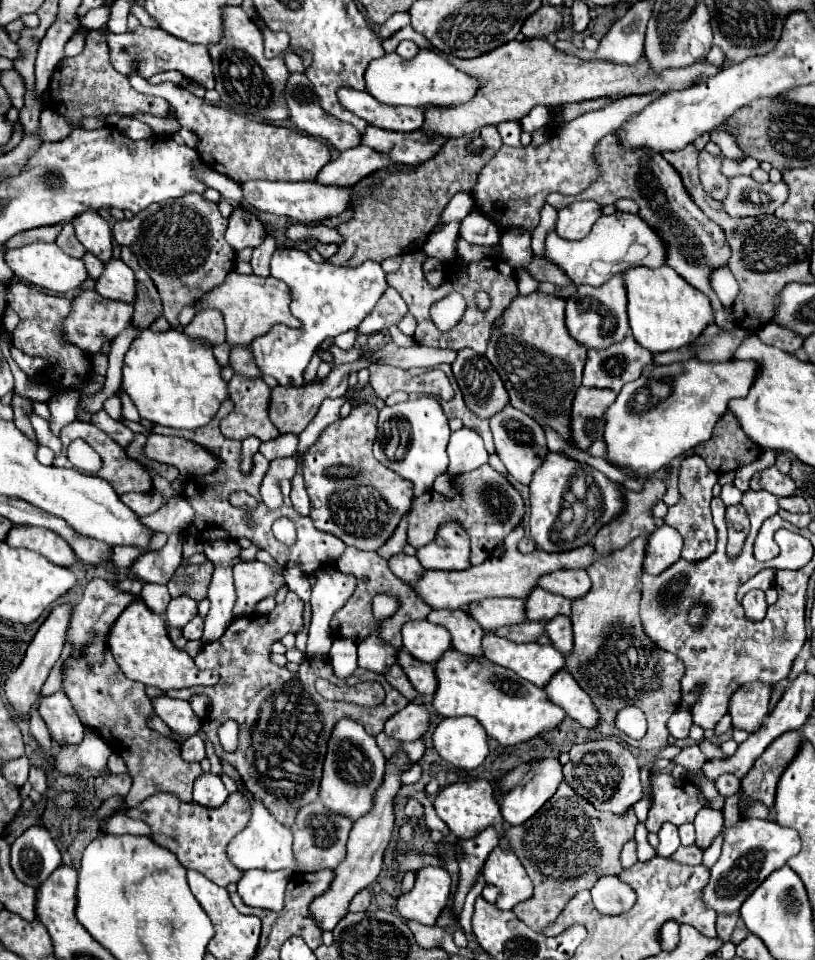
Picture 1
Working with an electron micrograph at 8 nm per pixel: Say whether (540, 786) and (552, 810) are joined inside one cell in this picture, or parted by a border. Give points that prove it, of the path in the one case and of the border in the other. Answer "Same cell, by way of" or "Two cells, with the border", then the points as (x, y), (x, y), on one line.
Two cells, with the border (508, 826), (519, 826), (532, 818), (554, 796), (559, 785), (564, 781)

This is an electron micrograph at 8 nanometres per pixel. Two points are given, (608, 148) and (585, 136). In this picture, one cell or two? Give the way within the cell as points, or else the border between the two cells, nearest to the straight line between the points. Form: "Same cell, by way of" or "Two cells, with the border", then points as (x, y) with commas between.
Two cells, with the border (547, 203), (547, 197), (550, 194), (558, 193), (566, 196), (580, 194), (580, 192), (589, 188), (600, 177), (593, 151), (601, 139), (613, 134)

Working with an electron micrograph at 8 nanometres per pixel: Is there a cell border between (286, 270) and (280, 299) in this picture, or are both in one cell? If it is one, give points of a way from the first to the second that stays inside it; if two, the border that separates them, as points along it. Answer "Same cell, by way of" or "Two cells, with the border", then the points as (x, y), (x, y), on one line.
Two cells, with the border (265, 336), (278, 324), (285, 324), (295, 329), (302, 327), (300, 320), (291, 313), (292, 297), (290, 287), (285, 282), (270, 275)

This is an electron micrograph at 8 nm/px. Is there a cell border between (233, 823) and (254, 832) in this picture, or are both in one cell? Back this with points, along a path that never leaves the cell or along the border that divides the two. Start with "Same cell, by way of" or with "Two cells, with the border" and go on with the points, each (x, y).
Two cells, with the border (243, 873), (234, 868), (226, 852), (230, 840), (233, 840), (234, 836), (243, 832), (250, 821), (251, 804), (249, 796)

